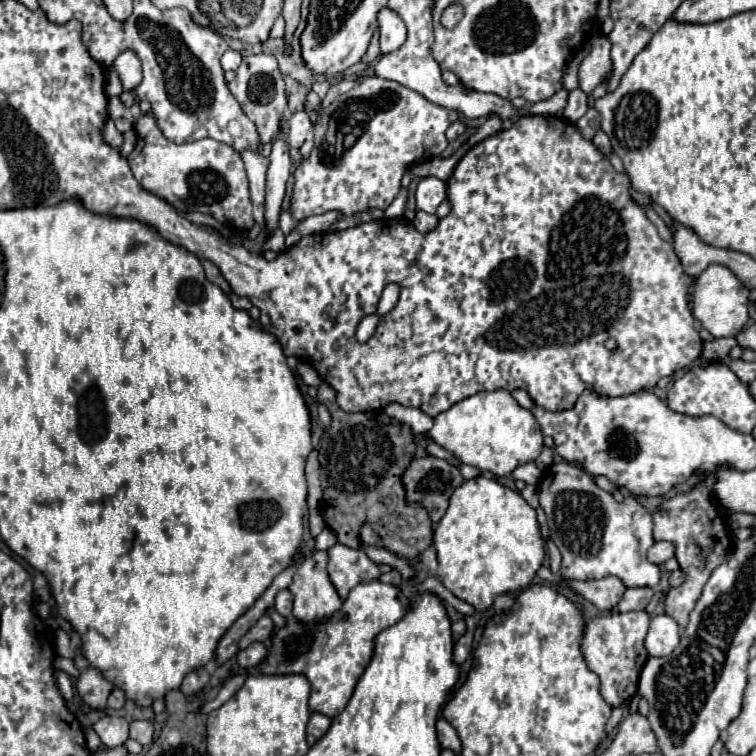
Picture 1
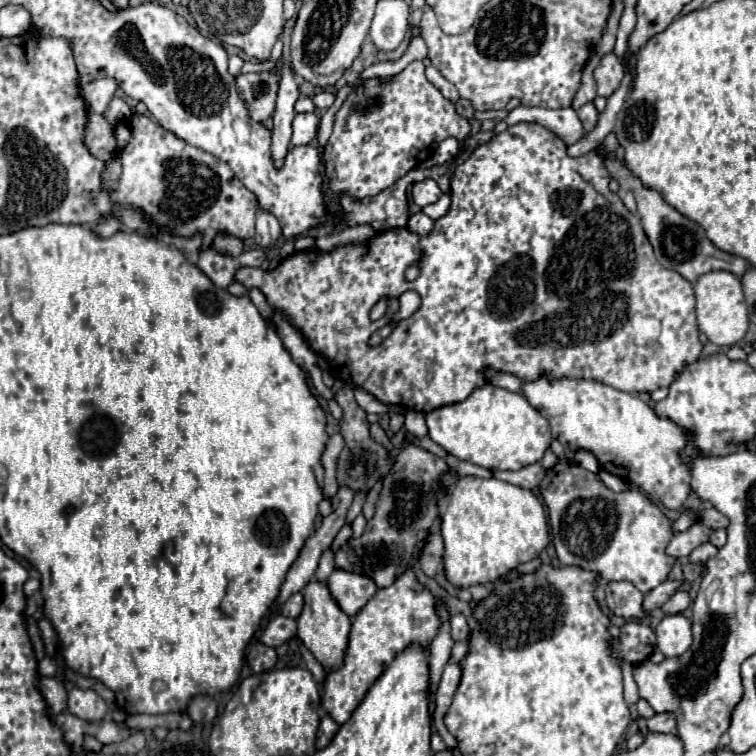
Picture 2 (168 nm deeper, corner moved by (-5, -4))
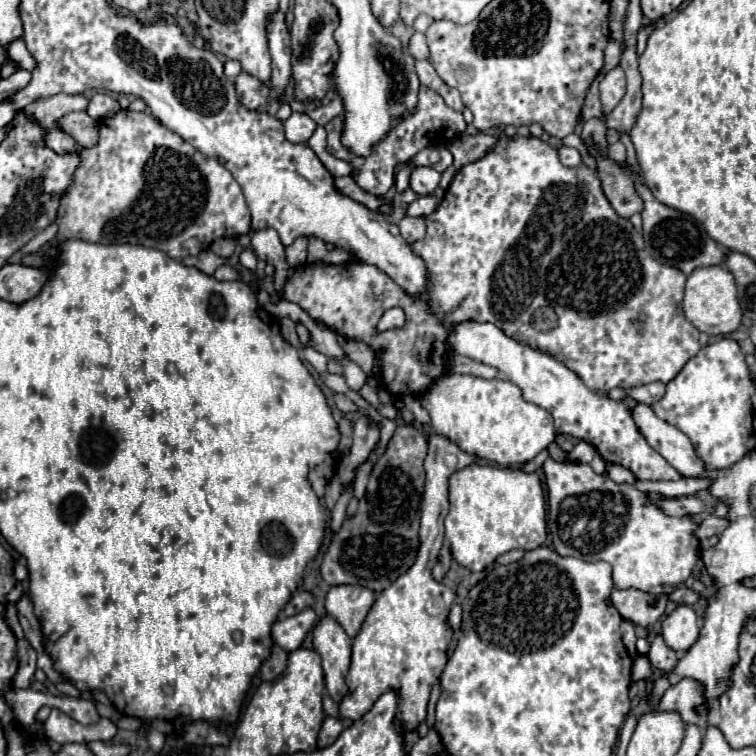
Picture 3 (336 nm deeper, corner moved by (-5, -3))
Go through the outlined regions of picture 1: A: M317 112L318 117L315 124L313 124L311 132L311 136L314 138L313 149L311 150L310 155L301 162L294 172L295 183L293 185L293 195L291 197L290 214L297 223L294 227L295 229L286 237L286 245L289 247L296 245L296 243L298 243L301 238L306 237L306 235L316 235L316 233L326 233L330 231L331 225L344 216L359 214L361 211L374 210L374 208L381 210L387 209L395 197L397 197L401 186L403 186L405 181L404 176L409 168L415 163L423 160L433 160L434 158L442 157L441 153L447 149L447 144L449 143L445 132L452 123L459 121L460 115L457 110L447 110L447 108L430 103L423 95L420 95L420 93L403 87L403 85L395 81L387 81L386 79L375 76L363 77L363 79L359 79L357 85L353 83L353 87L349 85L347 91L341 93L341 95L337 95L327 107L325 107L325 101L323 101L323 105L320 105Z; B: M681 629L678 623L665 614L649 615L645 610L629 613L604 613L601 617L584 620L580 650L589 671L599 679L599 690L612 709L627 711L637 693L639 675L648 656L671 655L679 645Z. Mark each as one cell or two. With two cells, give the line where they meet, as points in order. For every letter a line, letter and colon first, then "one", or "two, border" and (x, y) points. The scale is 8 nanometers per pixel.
A: two, border (344, 215), (338, 210), (329, 210), (307, 216), (297, 222)
B: two, border (651, 615), (646, 635), (643, 639), (643, 646), (648, 655)

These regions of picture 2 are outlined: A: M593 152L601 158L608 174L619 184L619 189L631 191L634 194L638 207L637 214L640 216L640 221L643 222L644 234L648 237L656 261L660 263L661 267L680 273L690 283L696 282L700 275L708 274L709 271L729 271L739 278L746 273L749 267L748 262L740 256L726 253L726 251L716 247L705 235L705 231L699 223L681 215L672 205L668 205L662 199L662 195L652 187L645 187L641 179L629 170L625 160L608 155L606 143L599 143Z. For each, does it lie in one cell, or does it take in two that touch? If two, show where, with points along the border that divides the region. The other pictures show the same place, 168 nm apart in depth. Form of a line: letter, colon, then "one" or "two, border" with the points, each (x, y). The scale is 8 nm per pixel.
A: one

